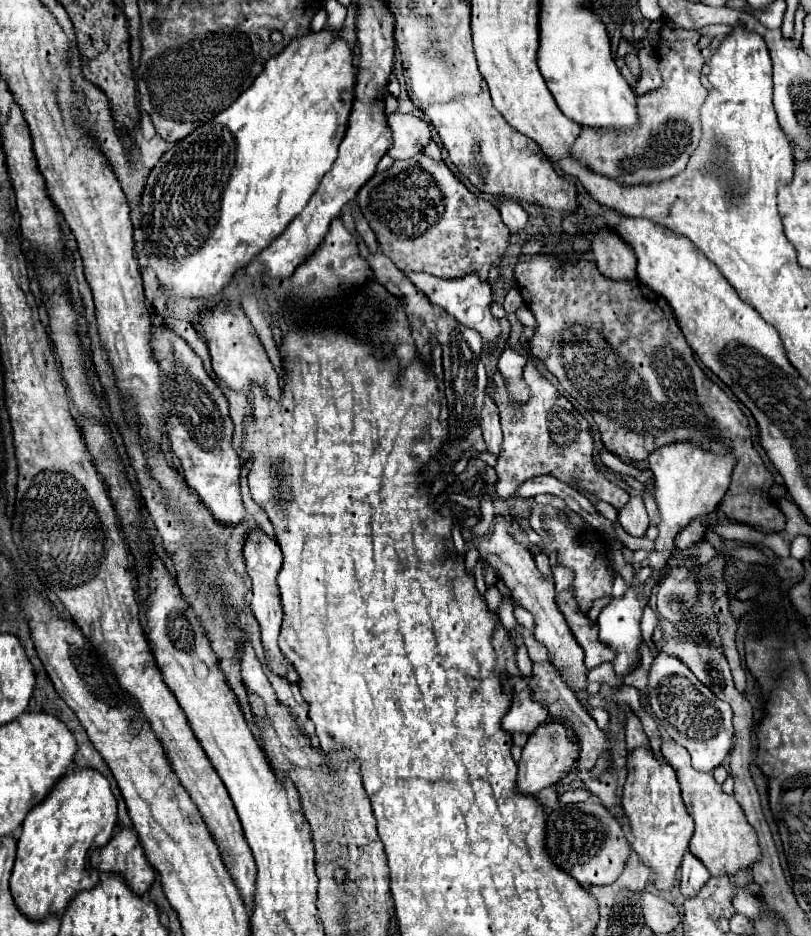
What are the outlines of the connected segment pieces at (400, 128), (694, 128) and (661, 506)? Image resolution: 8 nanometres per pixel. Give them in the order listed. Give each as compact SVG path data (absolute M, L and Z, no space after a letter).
M392 113L388 115L388 127L392 131L392 147L388 149L392 159L408 159L432 139L428 123L414 115Z
M668 21L660 33L662 41L656 47L660 55L660 73L664 85L658 91L640 95L640 129L636 133L596 133L596 129L582 129L570 147L570 157L582 163L588 171L614 179L622 185L650 185L670 179L684 171L692 151L700 141L700 105L706 99L706 87L700 83L700 69L704 59L698 49L698 31L672 29Z
M666 445L656 449L648 457L648 469L654 473L654 497L658 505L658 537L654 549L648 553L648 563L654 577L662 577L668 569L668 561L674 555L674 537L694 519L694 515L706 515L716 509L730 485L732 457L716 457L696 449L696 445Z

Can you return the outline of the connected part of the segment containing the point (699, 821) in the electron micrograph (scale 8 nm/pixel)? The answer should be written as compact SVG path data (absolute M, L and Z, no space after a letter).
M662 739L662 755L678 775L684 803L696 825L694 835L690 839L690 853L696 855L708 867L710 875L720 875L720 873L734 875L740 869L750 869L752 863L760 859L760 847L758 847L756 831L748 823L734 795L726 795L710 773L700 773L692 769L688 751L678 743L674 743L672 739Z

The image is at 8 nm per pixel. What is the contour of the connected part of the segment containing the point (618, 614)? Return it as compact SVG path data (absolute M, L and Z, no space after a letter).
M646 583L640 585L630 585L624 593L624 597L612 597L610 603L606 607L602 607L600 615L598 615L598 639L614 649L616 657L610 661L616 673L618 681L624 681L624 677L628 673L632 673L638 663L640 663L640 647L642 647L642 631L640 631L640 619L642 619L642 611L648 605L648 597L644 595L644 587Z

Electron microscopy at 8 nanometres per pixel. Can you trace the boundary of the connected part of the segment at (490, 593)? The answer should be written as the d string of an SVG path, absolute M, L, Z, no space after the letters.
M495 585L489 587L486 591L485 601L487 602L488 608L494 612L498 613L498 607L502 601L502 595Z

